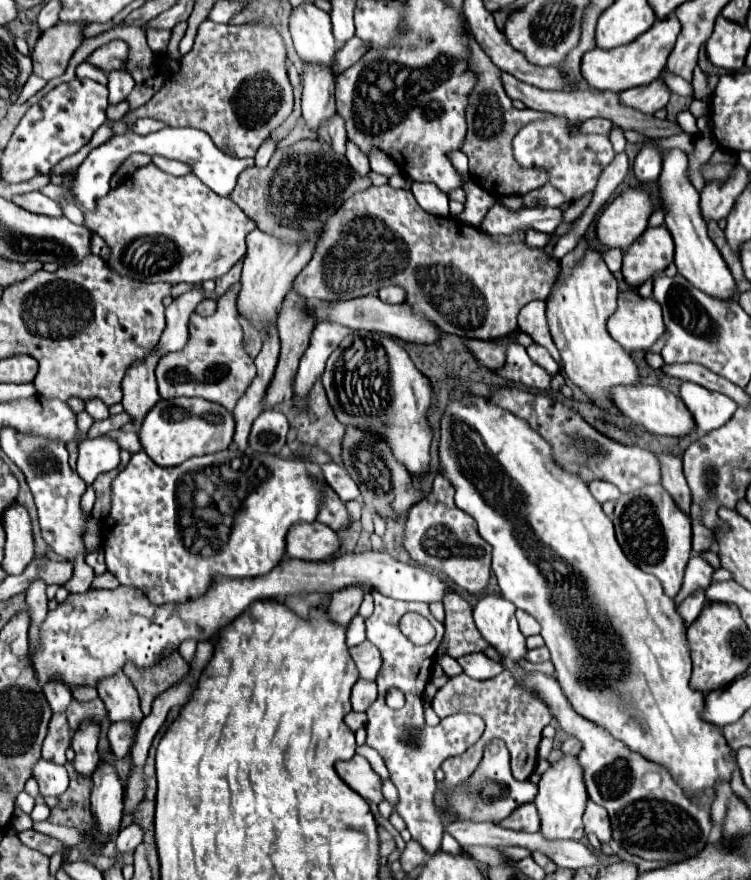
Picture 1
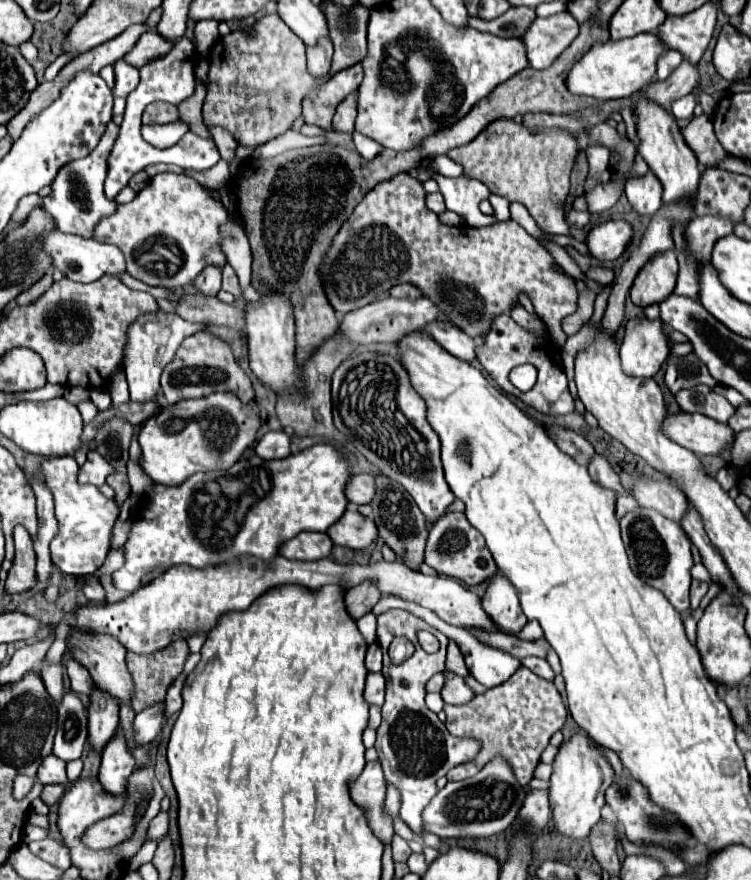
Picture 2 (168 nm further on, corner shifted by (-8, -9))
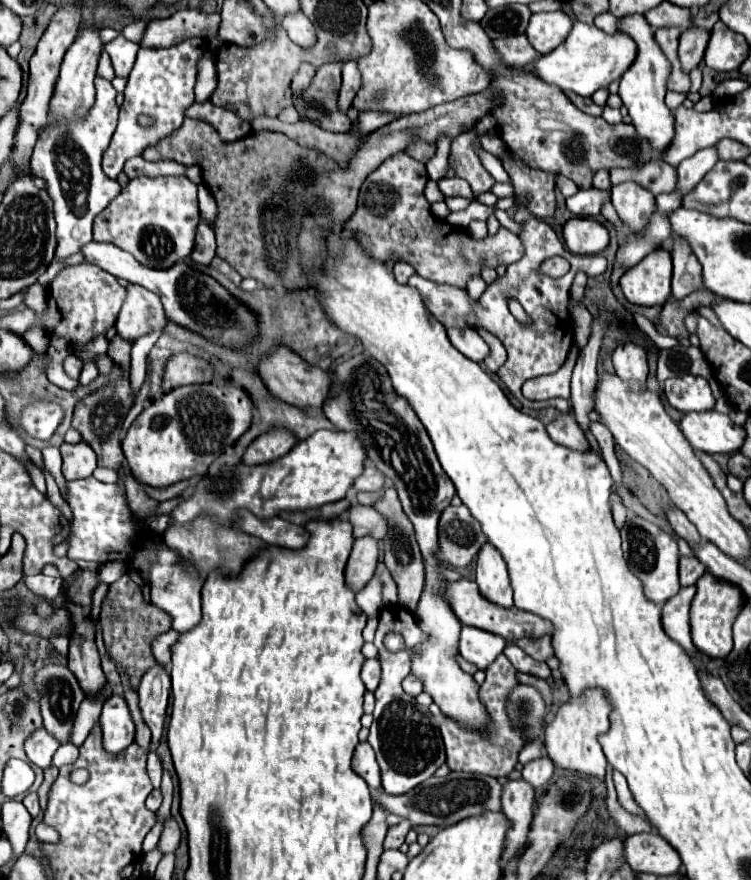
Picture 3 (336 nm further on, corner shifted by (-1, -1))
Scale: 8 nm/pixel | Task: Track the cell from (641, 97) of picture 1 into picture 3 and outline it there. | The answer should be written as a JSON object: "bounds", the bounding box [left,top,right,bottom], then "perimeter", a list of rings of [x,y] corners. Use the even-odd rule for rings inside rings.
{"bounds":[677,27,709,73],"perimeter":[[[697,27],[687,29],[687,33],[681,33],[677,55],[679,55],[679,61],[681,61],[681,69],[685,73],[691,73],[701,63],[707,41],[709,41],[709,33],[701,31]]]}

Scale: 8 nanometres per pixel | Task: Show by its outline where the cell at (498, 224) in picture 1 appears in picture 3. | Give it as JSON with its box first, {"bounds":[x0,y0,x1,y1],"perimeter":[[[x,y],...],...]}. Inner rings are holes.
{"bounds":[567,189,609,217],"perimeter":[[[587,189],[579,191],[577,195],[567,199],[567,209],[577,215],[577,217],[595,217],[601,211],[603,201],[609,197],[609,191],[599,191],[599,189]]]}

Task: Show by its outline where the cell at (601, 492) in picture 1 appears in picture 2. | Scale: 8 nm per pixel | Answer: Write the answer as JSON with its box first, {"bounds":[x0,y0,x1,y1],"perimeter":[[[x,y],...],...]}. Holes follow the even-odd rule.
{"bounds":[588,453,624,493],"perimeter":[[[596,453],[596,457],[590,459],[588,471],[590,471],[592,479],[598,481],[600,485],[604,485],[604,487],[608,487],[608,489],[612,489],[612,491],[616,491],[616,493],[624,493],[624,487],[620,485],[618,475],[614,473],[614,469],[610,467],[610,463],[608,463],[602,455]]]}

